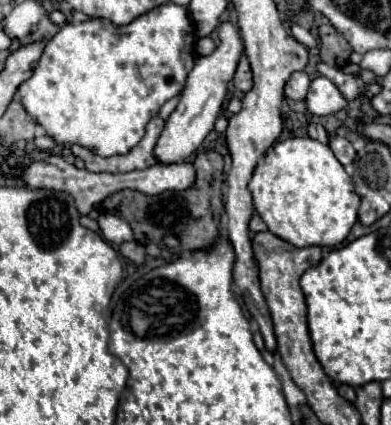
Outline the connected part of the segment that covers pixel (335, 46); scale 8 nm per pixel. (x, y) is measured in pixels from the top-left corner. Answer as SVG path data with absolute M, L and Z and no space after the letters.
M325 24L319 28L319 40L321 40L321 60L323 62L335 66L335 56L349 60L349 54L353 52L351 44L331 24Z

